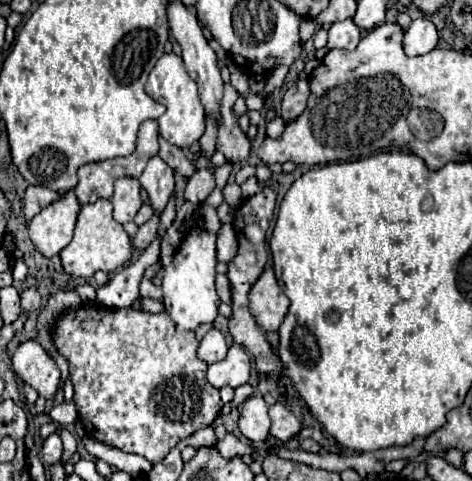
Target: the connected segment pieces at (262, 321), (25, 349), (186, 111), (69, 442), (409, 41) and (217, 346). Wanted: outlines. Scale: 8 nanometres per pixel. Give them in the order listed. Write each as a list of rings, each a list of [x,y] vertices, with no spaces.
[[[271,266],[263,270],[259,280],[249,292],[249,308],[261,330],[277,330],[289,310],[289,298],[283,294],[275,280]]]
[[[23,342],[13,354],[15,374],[29,386],[33,386],[39,396],[51,398],[59,386],[59,368],[53,358],[35,342]]]
[[[173,52],[163,54],[149,74],[149,80],[145,84],[145,92],[155,102],[159,102],[167,108],[167,112],[157,122],[159,122],[159,134],[169,144],[175,144],[179,148],[187,148],[203,136],[203,132],[205,132],[205,110],[203,110],[203,104],[199,98],[197,82],[187,74],[187,68],[185,68],[181,56],[175,56]]]
[[[61,430],[59,436],[61,436],[61,442],[63,442],[63,456],[61,456],[61,460],[69,462],[71,456],[75,454],[75,450],[77,450],[77,440],[75,440],[75,436],[69,430]]]
[[[417,18],[405,32],[403,48],[407,56],[421,56],[431,52],[437,46],[437,40],[439,34],[435,30],[435,24],[429,18]]]
[[[211,328],[211,330],[205,334],[205,338],[201,340],[201,346],[199,346],[199,350],[197,350],[197,356],[199,356],[201,360],[205,360],[207,364],[213,364],[213,362],[223,360],[223,358],[227,356],[227,350],[229,350],[229,346],[227,346],[227,342],[225,342],[223,332],[221,332],[219,328]]]

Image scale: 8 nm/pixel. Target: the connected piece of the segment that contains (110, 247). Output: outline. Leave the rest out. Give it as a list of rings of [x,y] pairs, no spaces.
[[[97,200],[95,204],[85,204],[79,210],[75,236],[73,240],[61,250],[61,264],[67,274],[77,278],[91,278],[97,270],[113,272],[129,262],[131,258],[131,240],[123,226],[113,220],[113,208],[109,200]]]

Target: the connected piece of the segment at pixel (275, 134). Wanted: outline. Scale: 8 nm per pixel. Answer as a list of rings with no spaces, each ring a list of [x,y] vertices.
[[[280,117],[272,120],[266,120],[266,133],[273,139],[278,139],[284,131],[285,124]]]

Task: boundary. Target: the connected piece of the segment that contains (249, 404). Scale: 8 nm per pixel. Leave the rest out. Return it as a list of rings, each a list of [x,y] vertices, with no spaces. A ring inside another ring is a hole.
[[[251,396],[241,406],[239,416],[239,430],[245,438],[259,444],[265,442],[269,436],[269,416],[267,416],[267,404],[263,396]]]

